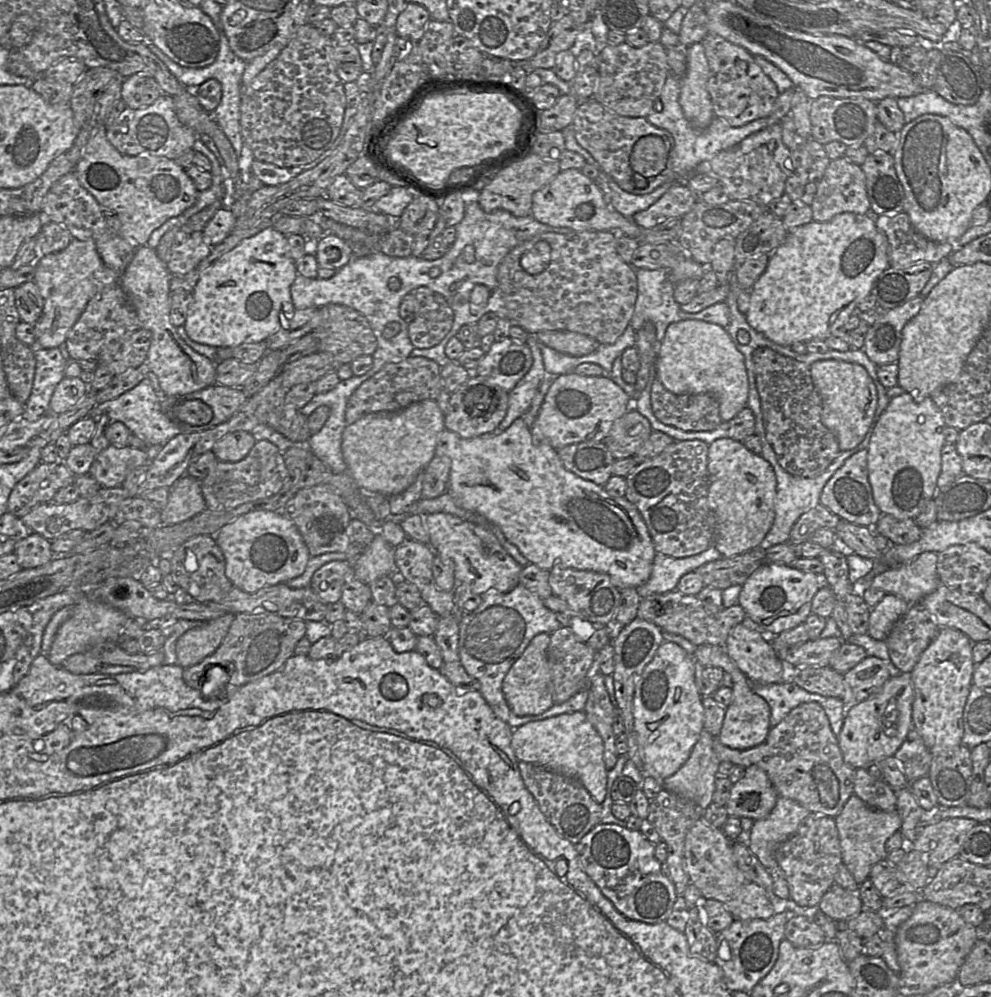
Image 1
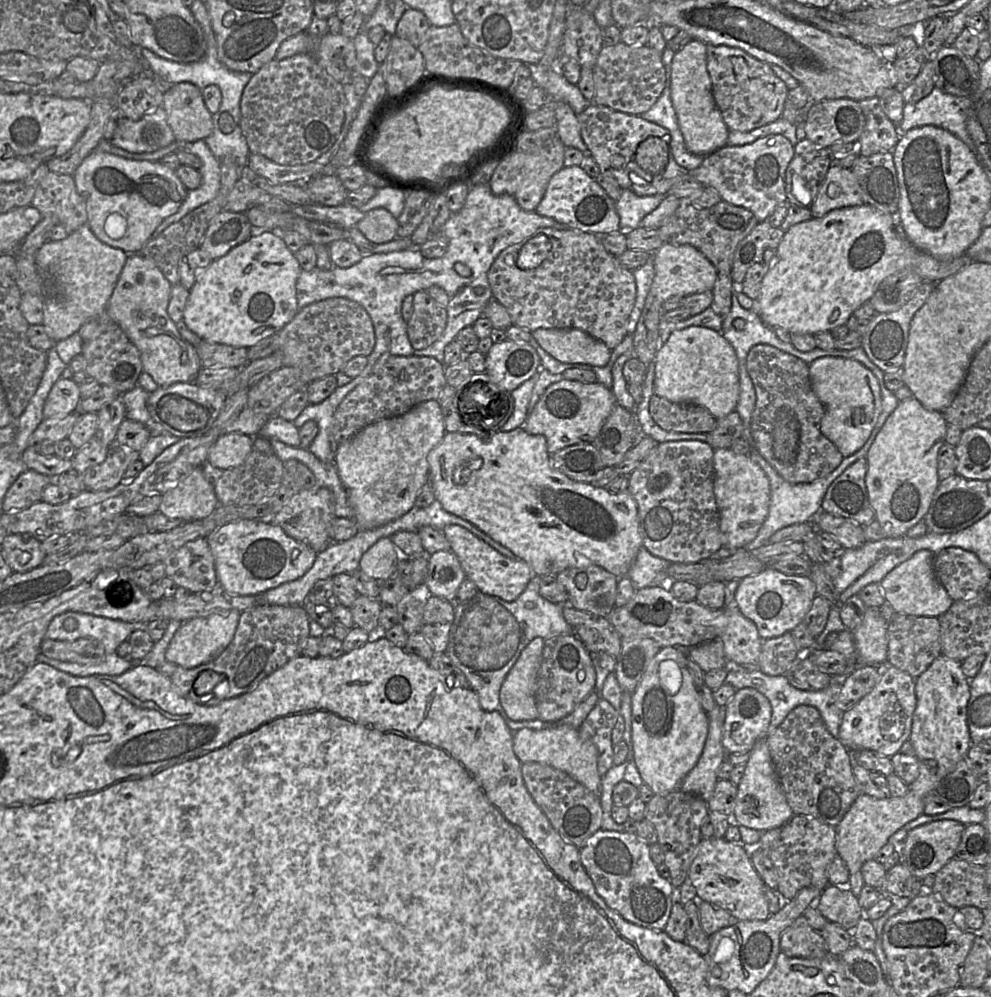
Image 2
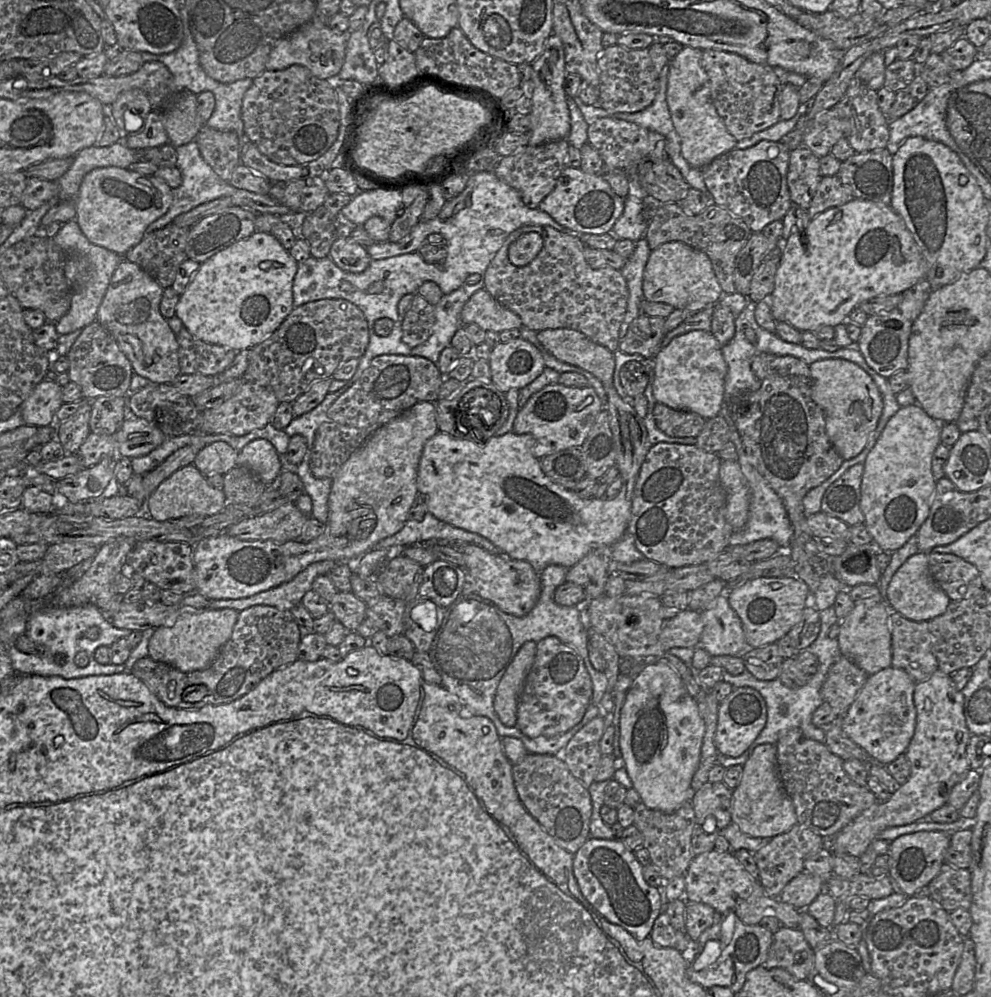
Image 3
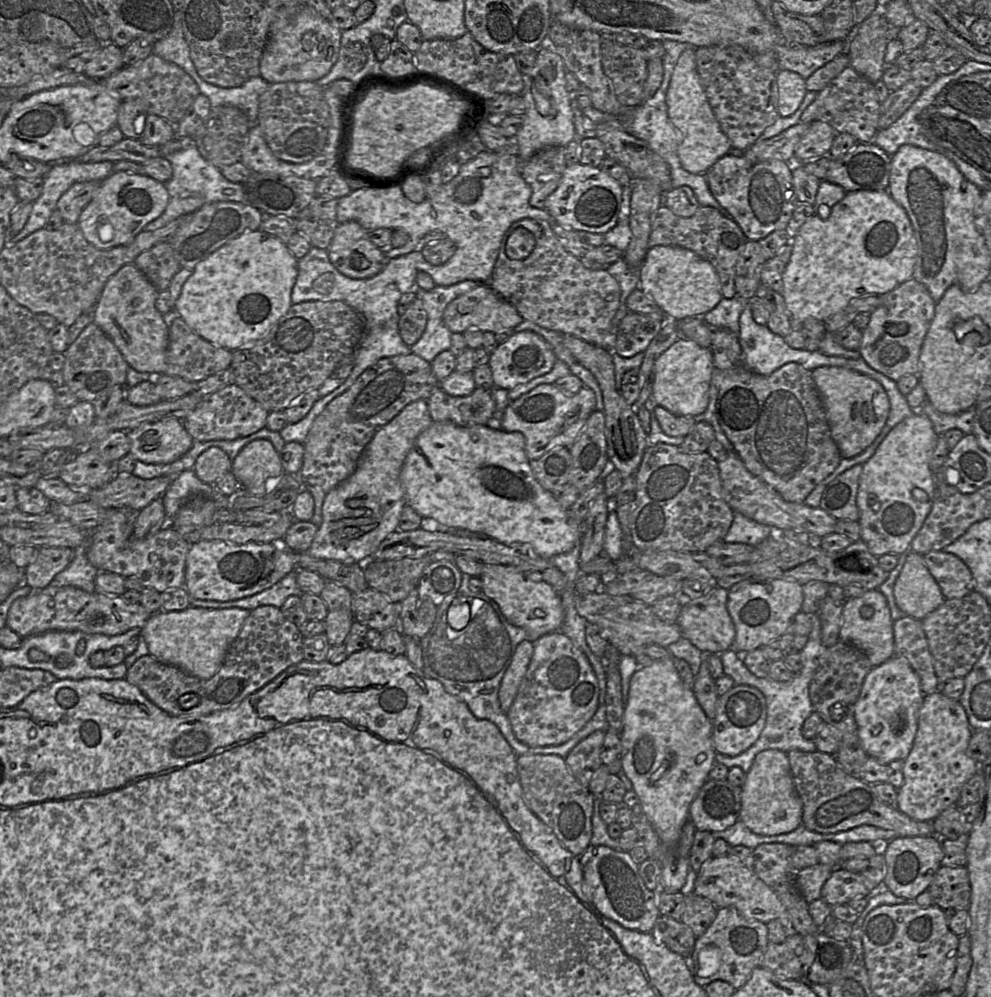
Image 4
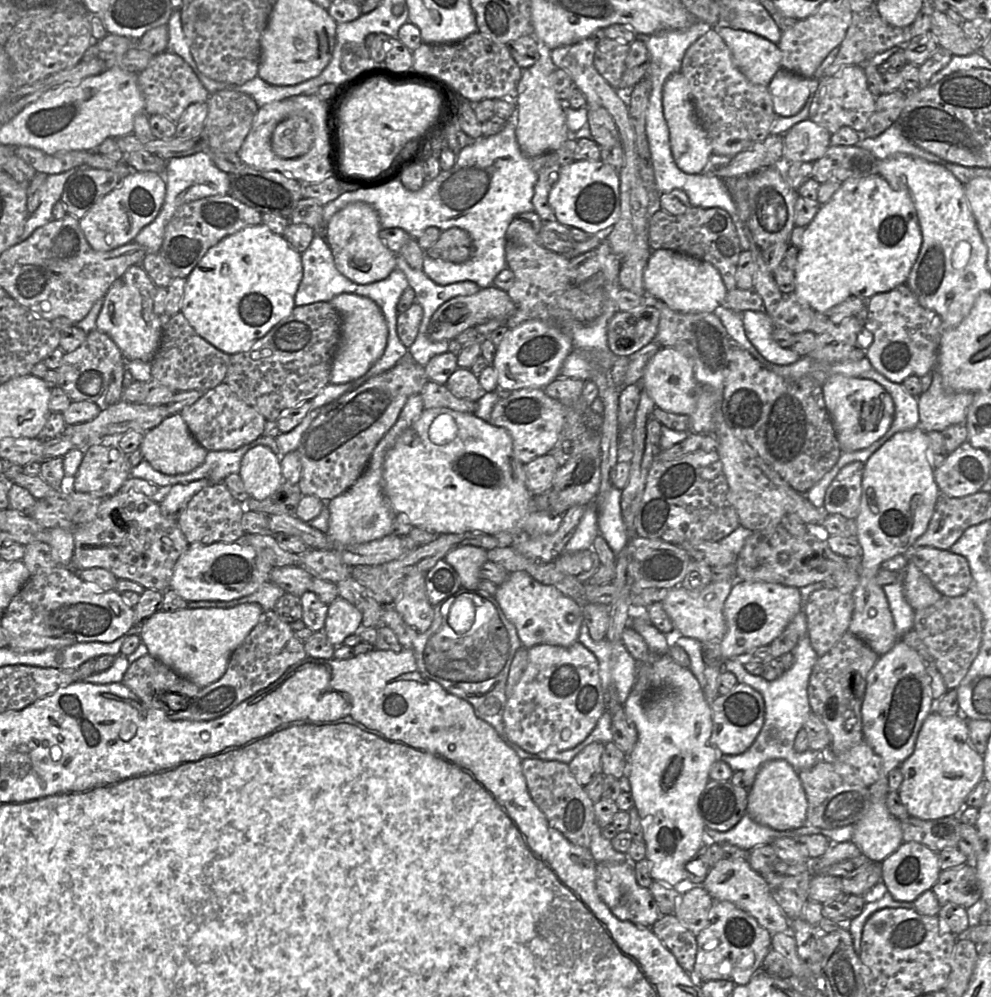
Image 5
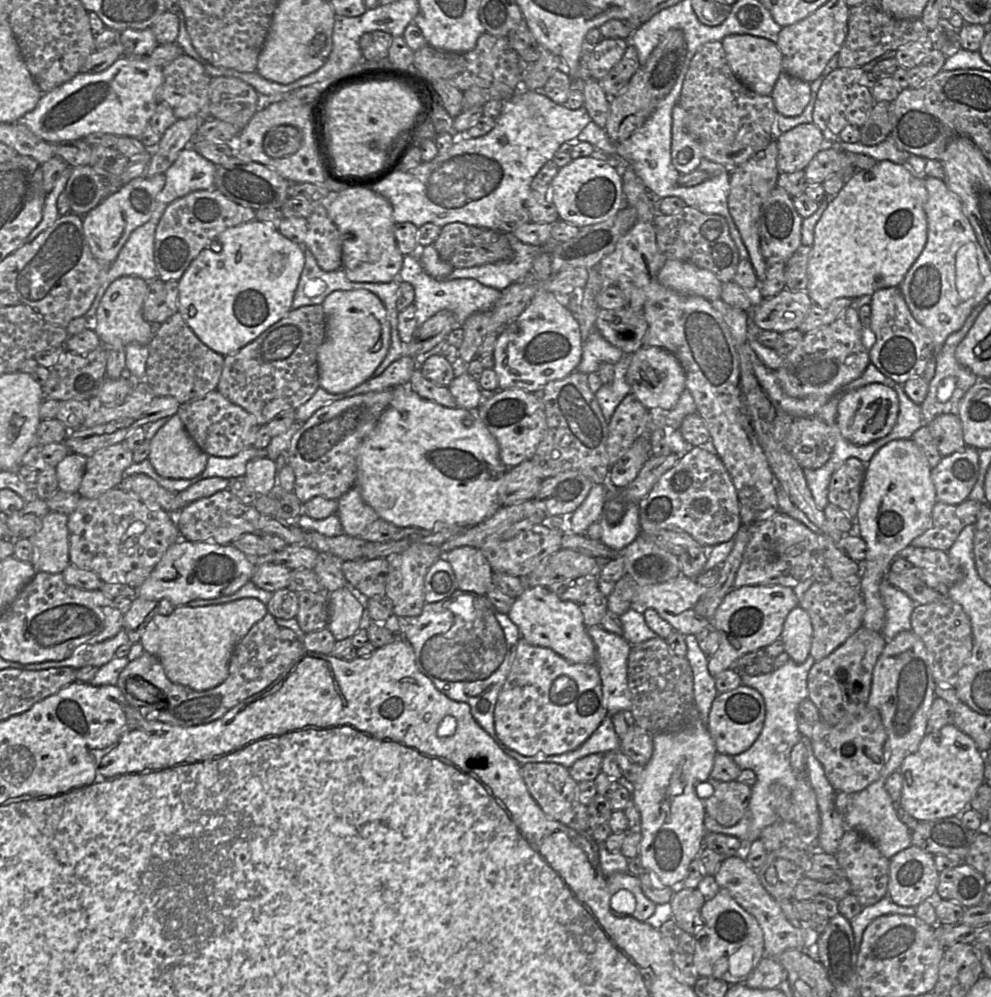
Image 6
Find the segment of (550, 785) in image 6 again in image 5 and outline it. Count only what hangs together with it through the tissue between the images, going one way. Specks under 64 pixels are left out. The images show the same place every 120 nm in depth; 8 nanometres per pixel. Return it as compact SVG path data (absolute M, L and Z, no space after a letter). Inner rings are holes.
M525 759L522 760L522 771L530 796L548 823L573 845L589 848L591 829L595 823L595 803L571 774L568 764L553 760Z

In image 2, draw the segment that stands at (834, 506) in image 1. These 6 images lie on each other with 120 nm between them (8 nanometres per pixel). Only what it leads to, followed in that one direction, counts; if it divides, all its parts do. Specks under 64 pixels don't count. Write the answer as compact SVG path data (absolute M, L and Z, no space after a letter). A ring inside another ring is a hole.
M862 457L836 478L822 501L822 511L851 519L861 526L875 520L865 483L867 459Z

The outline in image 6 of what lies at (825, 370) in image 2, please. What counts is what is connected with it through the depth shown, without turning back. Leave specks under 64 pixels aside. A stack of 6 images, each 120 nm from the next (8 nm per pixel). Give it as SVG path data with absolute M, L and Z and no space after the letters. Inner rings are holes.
M871 383L844 394L837 407L836 423L842 436L855 445L867 445L888 435L899 412L897 393L892 388Z

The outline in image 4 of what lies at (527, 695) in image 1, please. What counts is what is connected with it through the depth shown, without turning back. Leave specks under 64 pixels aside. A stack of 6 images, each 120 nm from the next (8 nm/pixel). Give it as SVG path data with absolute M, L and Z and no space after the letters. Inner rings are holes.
M523 640L520 642L502 678L498 696L501 709L506 713L518 693L518 689L532 659L533 651L534 643L532 641Z

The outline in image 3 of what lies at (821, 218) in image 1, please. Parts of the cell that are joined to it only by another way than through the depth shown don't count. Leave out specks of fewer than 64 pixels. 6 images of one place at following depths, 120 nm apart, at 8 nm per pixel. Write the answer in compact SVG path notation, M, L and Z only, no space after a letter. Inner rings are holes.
M837 175L822 177L816 193L807 209L811 219L820 213L854 199L851 189Z

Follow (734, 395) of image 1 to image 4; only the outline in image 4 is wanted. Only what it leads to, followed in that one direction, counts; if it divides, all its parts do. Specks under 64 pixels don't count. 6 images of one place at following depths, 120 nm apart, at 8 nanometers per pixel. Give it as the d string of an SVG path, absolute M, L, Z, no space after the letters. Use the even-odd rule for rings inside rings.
M680 338L655 360L652 399L657 405L673 414L698 416L708 407L709 388L714 369L714 358L710 348Z

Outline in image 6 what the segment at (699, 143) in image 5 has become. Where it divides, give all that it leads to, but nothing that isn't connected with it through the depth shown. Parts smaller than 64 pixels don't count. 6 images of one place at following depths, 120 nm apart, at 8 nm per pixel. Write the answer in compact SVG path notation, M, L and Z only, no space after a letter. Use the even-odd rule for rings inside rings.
M676 104L672 110L671 161L680 174L695 171L704 158L699 143L685 126L685 117L685 110Z

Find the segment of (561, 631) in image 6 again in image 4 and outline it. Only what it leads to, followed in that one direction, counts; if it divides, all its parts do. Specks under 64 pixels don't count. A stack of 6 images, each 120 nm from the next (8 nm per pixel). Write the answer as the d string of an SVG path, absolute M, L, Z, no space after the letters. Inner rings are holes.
M483 564L479 576L481 592L492 599L509 623L523 628L534 643L541 636L556 632L564 621L564 610L558 592L545 581L536 581L514 566Z

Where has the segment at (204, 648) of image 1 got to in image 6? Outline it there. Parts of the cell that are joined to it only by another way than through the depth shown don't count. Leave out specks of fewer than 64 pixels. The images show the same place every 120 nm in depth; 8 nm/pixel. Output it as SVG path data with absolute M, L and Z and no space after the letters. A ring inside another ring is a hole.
M256 598L195 608L178 606L169 616L154 616L140 642L146 652L159 659L172 682L205 691L225 681L236 646L267 612L266 605Z

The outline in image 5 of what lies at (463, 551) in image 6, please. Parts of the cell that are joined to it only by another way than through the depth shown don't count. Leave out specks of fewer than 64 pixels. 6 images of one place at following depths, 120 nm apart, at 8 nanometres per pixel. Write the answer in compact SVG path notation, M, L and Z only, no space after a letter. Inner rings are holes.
M472 545L459 546L449 551L444 560L456 570L462 589L478 590L481 568L488 561L486 549Z

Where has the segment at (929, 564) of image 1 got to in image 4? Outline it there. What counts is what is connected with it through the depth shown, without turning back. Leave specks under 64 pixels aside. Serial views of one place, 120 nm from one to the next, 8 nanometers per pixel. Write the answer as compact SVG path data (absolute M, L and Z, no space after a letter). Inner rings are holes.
M914 551L907 556L896 579L894 597L900 610L918 620L924 619L946 600L923 555Z

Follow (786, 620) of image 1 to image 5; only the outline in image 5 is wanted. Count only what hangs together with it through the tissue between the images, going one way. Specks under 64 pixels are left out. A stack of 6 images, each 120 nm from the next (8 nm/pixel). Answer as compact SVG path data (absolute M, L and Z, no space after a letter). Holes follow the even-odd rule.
M736 581L724 603L726 633L720 641L725 660L742 659L753 649L770 645L801 611L801 592L796 587L766 582Z

